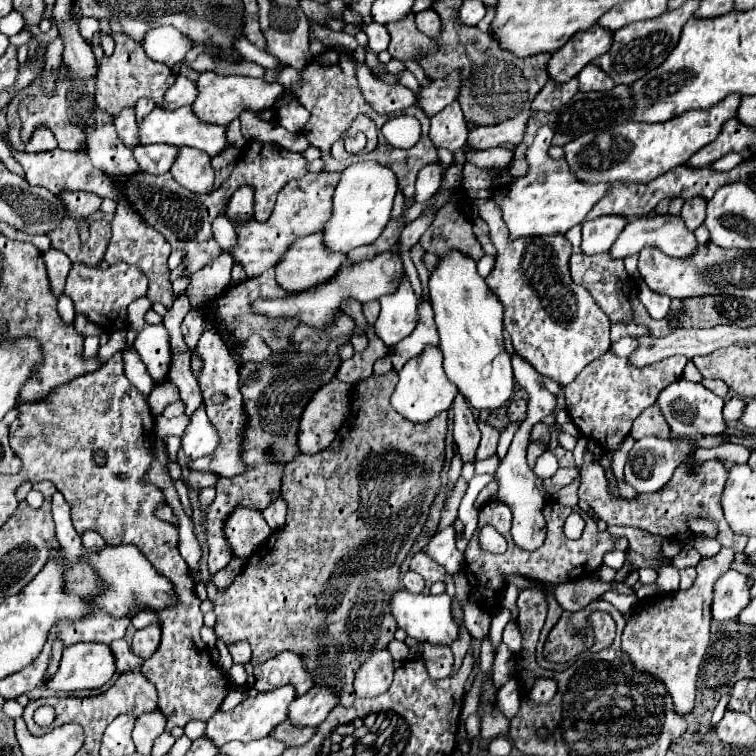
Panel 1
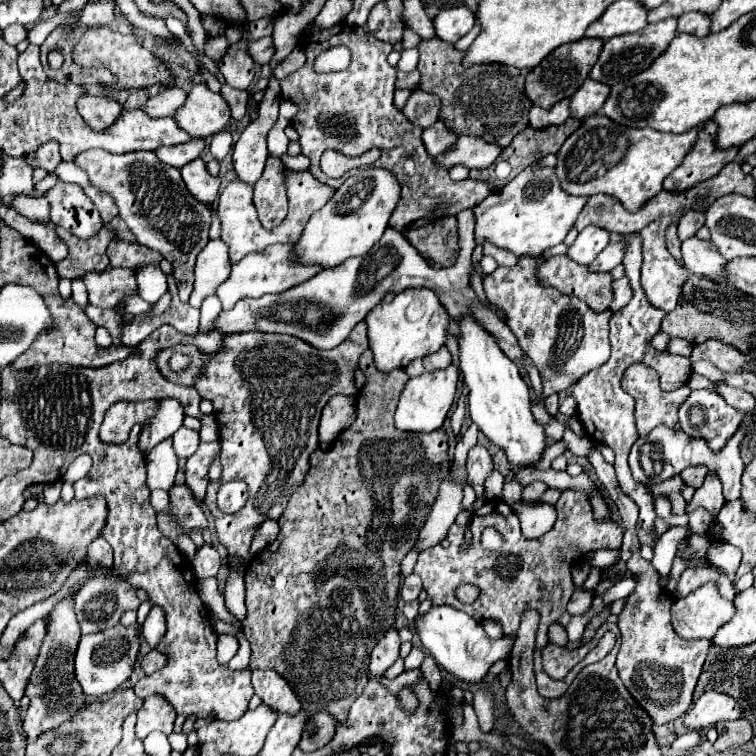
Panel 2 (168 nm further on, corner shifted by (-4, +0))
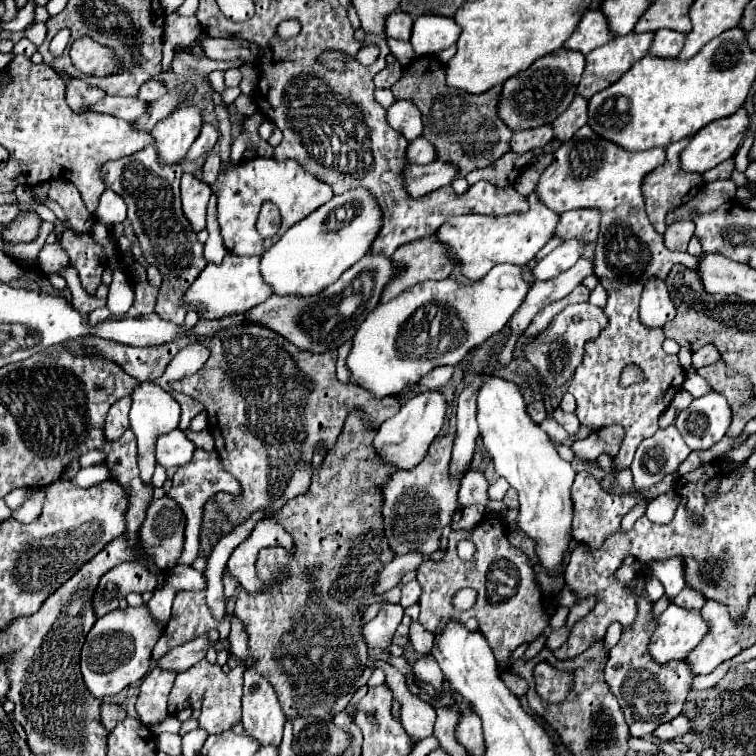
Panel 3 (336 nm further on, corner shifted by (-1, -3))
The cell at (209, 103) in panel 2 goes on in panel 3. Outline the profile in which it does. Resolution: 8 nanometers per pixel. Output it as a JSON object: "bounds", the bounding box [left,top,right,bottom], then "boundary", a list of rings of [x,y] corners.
{"bounds":[152,105,202,163],"boundary":[[[196,105],[178,107],[172,115],[158,121],[152,129],[156,149],[164,163],[182,163],[186,151],[202,129],[202,111]]]}

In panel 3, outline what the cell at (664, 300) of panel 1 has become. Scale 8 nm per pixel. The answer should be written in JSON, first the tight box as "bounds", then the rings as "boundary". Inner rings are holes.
{"bounds":[536,125,696,471],"boundary":[[[588,125],[580,127],[574,137],[558,151],[554,151],[550,167],[542,173],[536,191],[552,211],[564,213],[580,207],[602,209],[602,227],[596,241],[594,273],[608,291],[608,325],[590,347],[586,359],[574,373],[568,391],[574,395],[578,407],[576,415],[582,425],[600,431],[610,425],[624,427],[624,439],[614,463],[618,471],[628,469],[638,443],[658,429],[658,419],[670,405],[672,397],[682,389],[686,371],[678,363],[676,355],[662,351],[664,331],[646,327],[638,317],[638,301],[648,277],[658,275],[666,279],[674,263],[682,263],[690,269],[696,267],[696,257],[690,253],[668,251],[664,239],[652,227],[646,215],[646,199],[642,195],[642,183],[650,171],[666,161],[666,149],[652,147],[644,151],[628,151],[616,143],[594,133]],[[626,363],[638,363],[646,375],[646,383],[622,389],[618,375]]]}

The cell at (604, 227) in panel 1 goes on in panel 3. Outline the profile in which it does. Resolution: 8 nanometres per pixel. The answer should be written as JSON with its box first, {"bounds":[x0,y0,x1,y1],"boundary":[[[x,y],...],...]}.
{"bounds":[532,239,588,279],"boundary":[[[580,239],[564,241],[550,255],[546,255],[542,261],[538,261],[538,265],[532,269],[534,277],[536,279],[552,279],[552,277],[564,273],[582,257],[582,251],[586,249],[586,245],[588,243],[584,243]]]}

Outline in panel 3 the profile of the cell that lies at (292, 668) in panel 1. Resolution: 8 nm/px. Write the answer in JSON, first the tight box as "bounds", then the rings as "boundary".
{"bounds":[242,671,286,745],"boundary":[[[256,671],[244,673],[242,697],[244,731],[256,737],[262,745],[280,745],[286,715],[278,703],[278,695],[270,683]]]}

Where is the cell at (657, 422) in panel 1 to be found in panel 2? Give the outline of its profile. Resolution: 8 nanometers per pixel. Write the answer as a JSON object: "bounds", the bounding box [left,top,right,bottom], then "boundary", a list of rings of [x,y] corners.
{"bounds":[621,362,691,436],"boundary":[[[637,362],[631,364],[625,370],[625,376],[621,380],[621,388],[625,388],[625,392],[629,392],[635,398],[635,418],[637,418],[637,430],[641,436],[649,434],[655,426],[665,424],[669,428],[673,428],[677,424],[677,408],[681,406],[683,400],[687,400],[687,396],[691,394],[691,388],[685,384],[679,390],[673,392],[663,392],[659,388],[659,380],[657,380],[657,372],[653,372],[649,366]]]}

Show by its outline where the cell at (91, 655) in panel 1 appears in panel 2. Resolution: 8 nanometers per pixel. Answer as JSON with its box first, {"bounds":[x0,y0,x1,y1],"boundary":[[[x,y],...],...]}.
{"bounds":[75,624,141,698],"boundary":[[[121,624],[107,628],[105,632],[95,632],[95,634],[85,634],[81,636],[77,656],[75,656],[75,674],[77,680],[87,696],[99,698],[103,694],[109,694],[117,690],[133,672],[137,656],[141,648],[141,628],[139,624],[125,628]]]}

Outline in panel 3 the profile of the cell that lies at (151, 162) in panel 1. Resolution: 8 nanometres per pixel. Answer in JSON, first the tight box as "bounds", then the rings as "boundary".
{"bounds":[184,123,218,161],"boundary":[[[204,123],[202,133],[200,133],[200,135],[198,135],[198,139],[194,141],[194,145],[188,149],[188,153],[186,153],[186,157],[184,157],[184,159],[196,161],[198,157],[204,157],[202,153],[212,151],[212,147],[216,145],[216,141],[218,141],[218,129],[216,129],[216,127],[212,127],[212,125],[208,125],[208,123]]]}

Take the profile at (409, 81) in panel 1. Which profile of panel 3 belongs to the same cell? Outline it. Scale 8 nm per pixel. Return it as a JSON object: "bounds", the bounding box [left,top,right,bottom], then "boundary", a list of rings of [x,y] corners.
{"bounds":[410,15,460,57],"boundary":[[[422,15],[414,21],[410,43],[414,47],[416,57],[440,53],[442,49],[448,49],[458,41],[460,31],[460,25],[452,17]]]}

